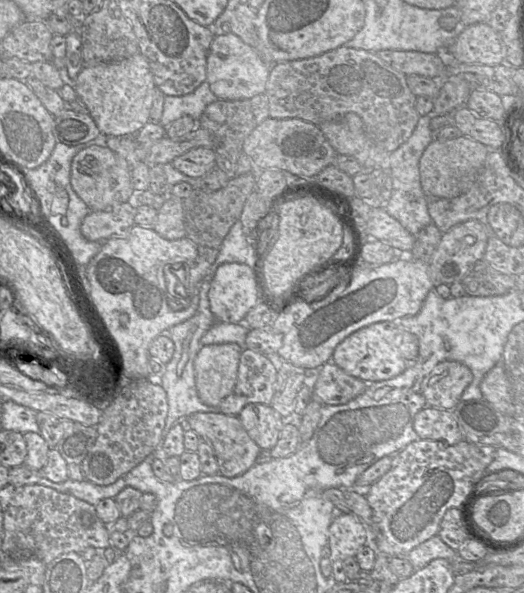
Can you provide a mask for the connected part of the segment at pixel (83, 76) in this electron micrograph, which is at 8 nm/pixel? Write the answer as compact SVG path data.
M141 52L116 62L86 65L74 82L78 98L88 108L102 136L133 134L151 121L155 88L149 62Z

